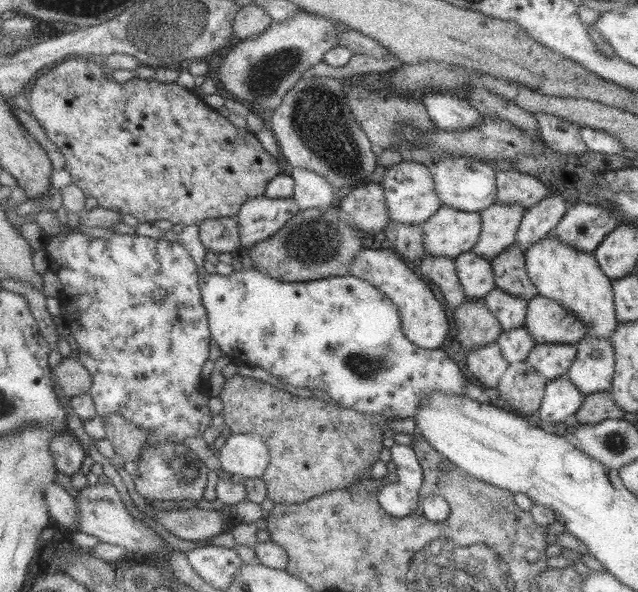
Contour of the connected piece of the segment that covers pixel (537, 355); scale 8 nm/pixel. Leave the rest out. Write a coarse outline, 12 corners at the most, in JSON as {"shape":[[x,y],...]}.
{"shape":[[536,344],[525,358],[548,380],[568,374],[574,344]]}

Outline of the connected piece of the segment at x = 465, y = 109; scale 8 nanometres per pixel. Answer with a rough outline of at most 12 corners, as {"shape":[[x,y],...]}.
{"shape":[[428,89],[422,102],[442,130],[484,122],[480,111],[448,90]]}

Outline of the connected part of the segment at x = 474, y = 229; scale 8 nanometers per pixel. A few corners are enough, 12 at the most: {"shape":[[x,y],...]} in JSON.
{"shape":[[442,205],[422,226],[428,255],[472,251],[481,215]]}

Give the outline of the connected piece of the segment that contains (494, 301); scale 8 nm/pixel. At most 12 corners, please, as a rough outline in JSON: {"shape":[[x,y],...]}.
{"shape":[[496,287],[482,301],[503,331],[524,325],[528,300]]}

